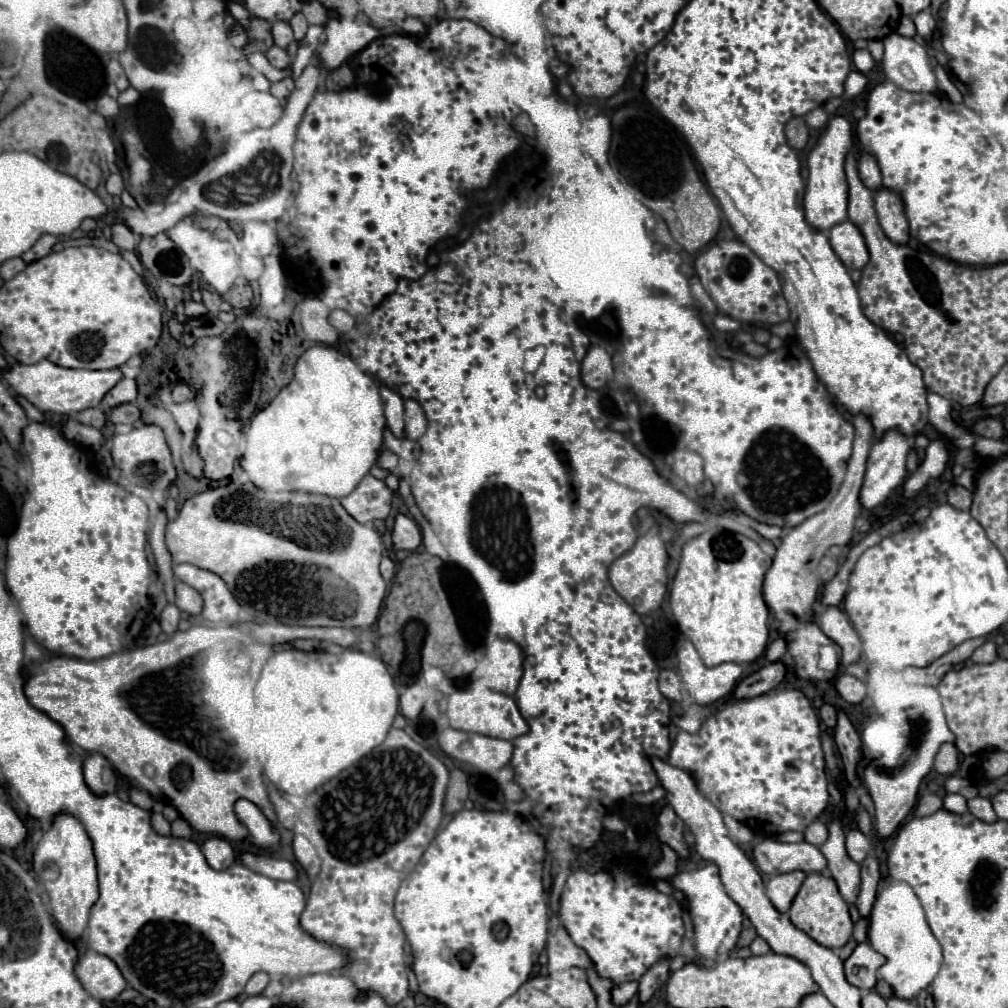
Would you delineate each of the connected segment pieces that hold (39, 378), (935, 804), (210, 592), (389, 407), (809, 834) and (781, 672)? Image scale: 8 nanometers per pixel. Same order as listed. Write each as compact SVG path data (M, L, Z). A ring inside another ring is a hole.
M40 361L34 365L22 365L14 363L6 371L2 371L4 383L16 393L22 395L26 401L30 401L34 407L38 407L42 413L78 413L88 407L98 407L102 397L122 379L120 369L108 369L108 371L88 371L88 369L66 369L60 365L54 365L52 361Z
M926 793L918 799L918 805L916 805L916 811L914 815L916 817L926 817L926 815L932 815L936 813L938 809L942 809L942 799L938 795L932 795L932 793Z
M188 563L174 565L172 571L174 571L176 579L180 579L180 581L192 585L196 591L200 591L200 595L204 599L202 619L206 623L222 625L222 623L236 623L238 621L240 605L218 575L214 575L206 569L198 569L194 565L188 565Z
M380 387L380 395L384 401L386 426L396 437L402 437L404 435L404 399L388 387Z
M814 821L812 825L806 827L804 835L806 835L806 841L808 841L808 843L820 847L820 845L828 839L828 827L826 827L822 821Z
M782 661L770 663L770 665L762 667L760 671L748 675L744 681L740 681L740 685L734 691L734 697L752 699L752 697L758 697L762 693L768 693L784 679L784 675L786 675L786 665Z

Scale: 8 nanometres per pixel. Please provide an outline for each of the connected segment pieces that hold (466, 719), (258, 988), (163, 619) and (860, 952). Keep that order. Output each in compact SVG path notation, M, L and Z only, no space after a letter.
M472 689L472 691L456 691L448 697L448 709L446 717L450 721L452 729L460 731L472 731L496 739L512 741L524 733L528 733L528 725L522 719L516 701L504 693L492 691L492 689Z
M256 973L256 975L248 981L244 993L246 993L246 995L260 995L260 993L266 989L268 983L270 983L270 975L268 975L268 973Z
M166 605L164 611L160 613L160 627L166 635L174 635L178 631L178 621L180 621L180 609L176 605Z
M860 943L844 961L846 979L854 987L870 991L876 985L876 971L880 965L884 965L884 957L876 953L868 943Z

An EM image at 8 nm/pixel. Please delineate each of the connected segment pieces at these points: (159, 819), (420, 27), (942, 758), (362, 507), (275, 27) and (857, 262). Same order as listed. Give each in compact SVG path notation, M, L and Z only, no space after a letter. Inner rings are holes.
M152 813L152 827L154 827L160 835L170 835L170 823L164 819L162 813Z
M408 17L408 19L404 21L404 31L406 31L408 35L412 35L412 37L422 37L422 35L426 35L426 29L428 29L428 25L426 25L426 21L422 21L422 19Z
M946 743L940 747L938 755L936 755L936 761L934 761L934 769L940 773L940 775L954 775L958 771L958 749L952 745L952 743Z
M366 475L360 485L344 499L340 499L344 509L362 525L386 519L392 509L392 491L384 481Z
M274 21L272 23L272 37L274 37L274 43L278 47L286 49L290 45L290 41L294 41L294 33L292 33L290 23L286 23L286 21Z
M850 221L840 223L828 233L830 245L846 269L862 269L868 263L868 249L858 227Z

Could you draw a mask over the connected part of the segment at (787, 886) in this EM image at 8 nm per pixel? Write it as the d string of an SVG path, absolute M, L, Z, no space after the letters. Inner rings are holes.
M792 871L792 873L780 873L768 881L766 895L780 913L786 913L790 909L804 877L806 877L804 871Z

